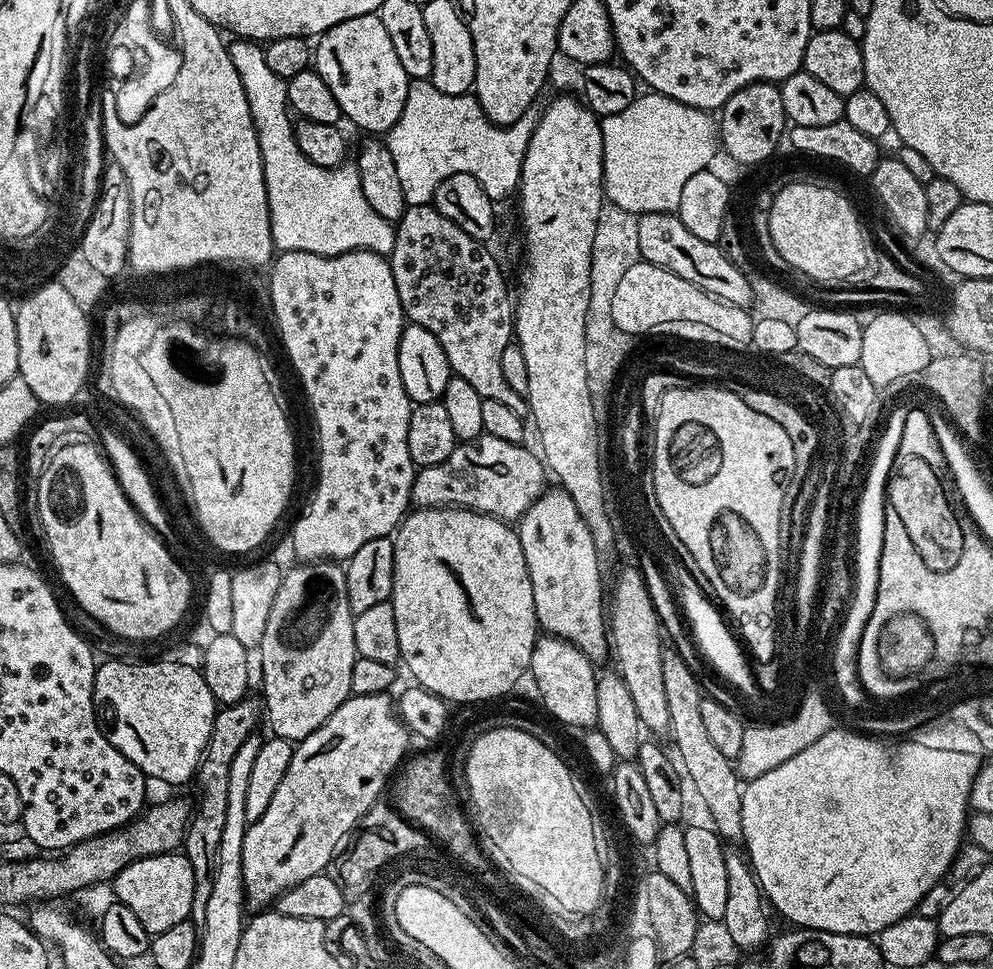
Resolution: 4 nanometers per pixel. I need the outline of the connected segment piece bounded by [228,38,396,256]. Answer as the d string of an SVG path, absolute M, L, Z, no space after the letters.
M236 38L228 44L228 53L234 70L238 70L238 78L242 78L242 90L246 90L250 118L254 118L258 146L262 150L273 245L280 252L302 250L323 256L337 256L358 249L391 255L396 238L395 225L371 209L362 193L360 173L356 168L323 168L310 162L310 158L298 150L294 120L288 106L288 82L275 76L270 66L266 66L261 45L255 40Z

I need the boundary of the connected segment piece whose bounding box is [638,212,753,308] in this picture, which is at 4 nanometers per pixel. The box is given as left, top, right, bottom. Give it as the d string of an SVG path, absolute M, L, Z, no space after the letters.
M646 212L638 219L638 244L640 259L647 264L662 266L678 278L686 278L702 291L709 292L727 304L737 304L739 308L748 308L753 303L751 284L738 266L721 250L717 243L702 242L680 220L679 215L670 212Z

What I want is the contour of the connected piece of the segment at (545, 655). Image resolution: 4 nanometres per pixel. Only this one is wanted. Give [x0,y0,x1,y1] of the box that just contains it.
[530,634,598,730]

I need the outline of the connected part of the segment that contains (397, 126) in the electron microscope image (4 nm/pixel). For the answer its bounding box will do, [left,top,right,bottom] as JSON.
[386,79,538,204]

